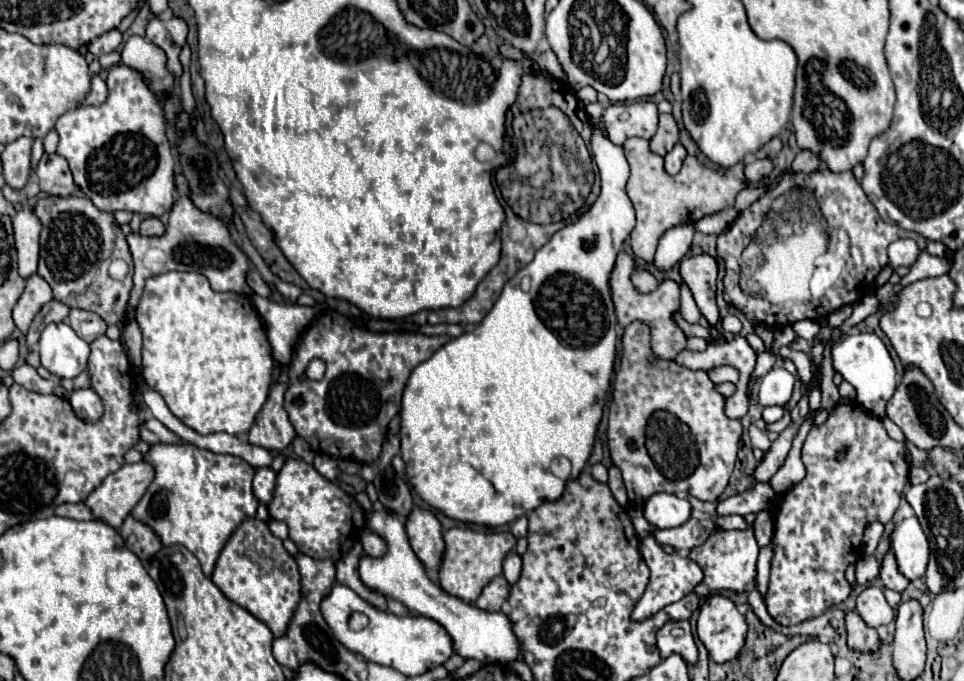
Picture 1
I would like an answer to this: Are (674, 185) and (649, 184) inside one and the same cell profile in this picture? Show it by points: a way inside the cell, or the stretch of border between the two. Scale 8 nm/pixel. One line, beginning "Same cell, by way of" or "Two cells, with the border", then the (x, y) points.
Same cell, by way of (661, 180)

